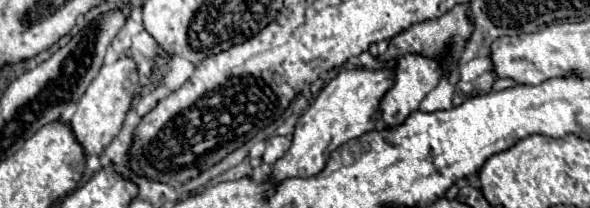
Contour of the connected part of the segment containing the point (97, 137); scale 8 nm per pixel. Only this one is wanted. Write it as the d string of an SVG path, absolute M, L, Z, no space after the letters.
M126 55L118 57L114 63L104 65L100 69L98 77L90 83L90 87L78 101L78 109L76 109L74 117L70 119L70 127L88 155L104 151L108 147L108 143L120 133L122 123L126 119L126 113L132 107L132 99L134 99L138 87L140 87L138 65L134 63L134 59L130 59Z

